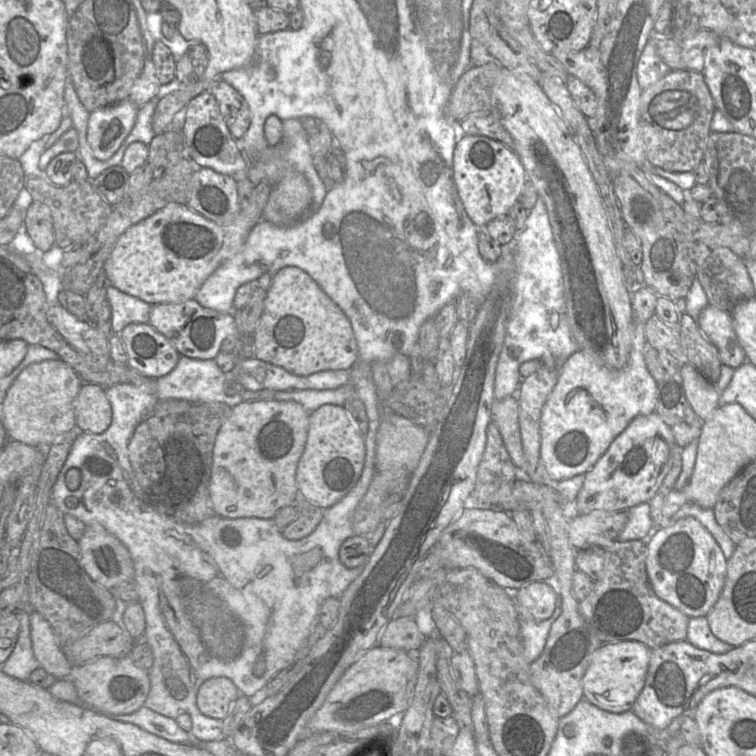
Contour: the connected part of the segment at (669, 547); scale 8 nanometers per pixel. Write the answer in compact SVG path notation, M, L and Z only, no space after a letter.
M685 517L655 529L646 541L646 571L655 594L689 618L707 616L722 592L727 568L727 559L710 532L695 518Z

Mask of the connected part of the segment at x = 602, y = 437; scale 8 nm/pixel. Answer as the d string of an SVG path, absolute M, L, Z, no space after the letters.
M635 323L628 362L619 370L603 365L585 349L565 361L540 420L540 459L547 477L561 481L585 474L635 417L654 412L658 384L645 364L645 341L645 325Z

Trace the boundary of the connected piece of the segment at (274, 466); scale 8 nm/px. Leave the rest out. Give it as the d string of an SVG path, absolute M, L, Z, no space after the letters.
M242 401L232 407L217 433L213 448L209 495L217 516L273 519L281 508L297 498L296 470L307 441L309 417L310 412L295 401Z

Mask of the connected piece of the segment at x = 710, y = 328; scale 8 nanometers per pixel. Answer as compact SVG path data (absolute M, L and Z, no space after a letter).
M708 305L699 314L697 324L717 348L722 364L736 369L747 361L734 331L730 312Z

